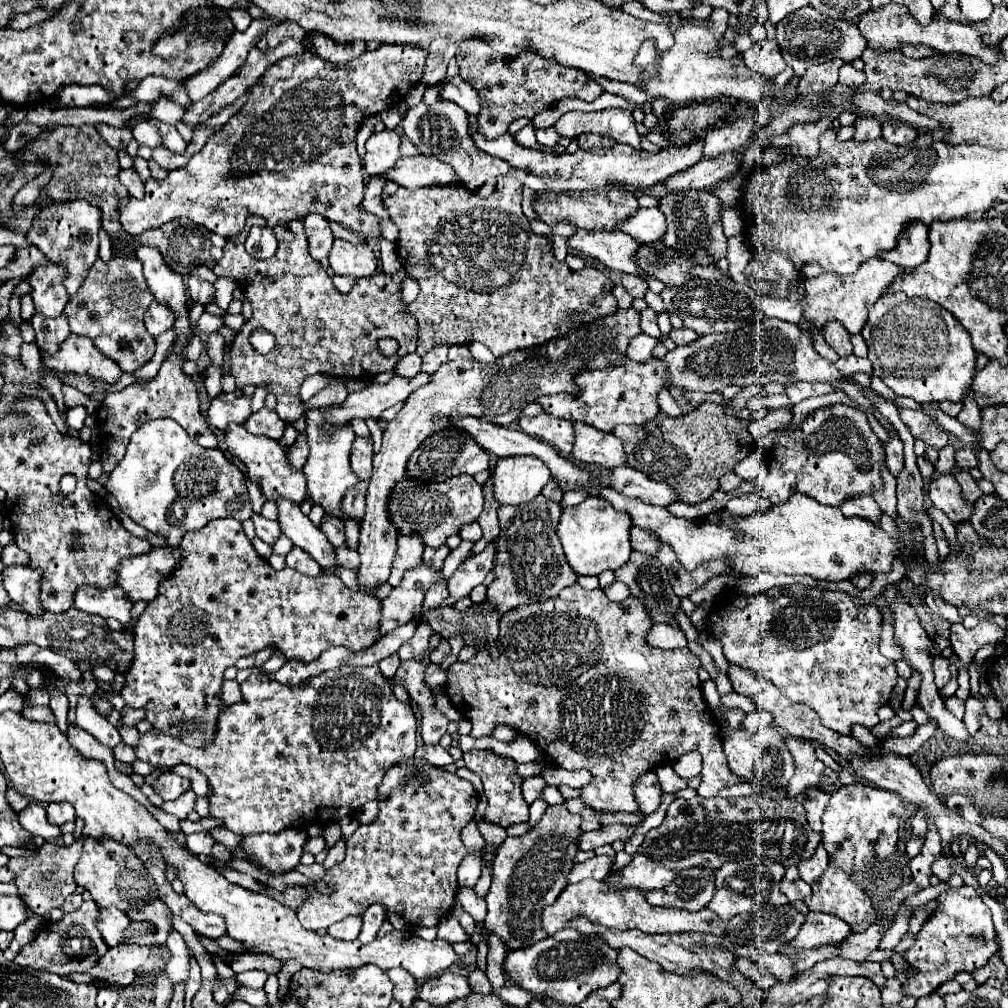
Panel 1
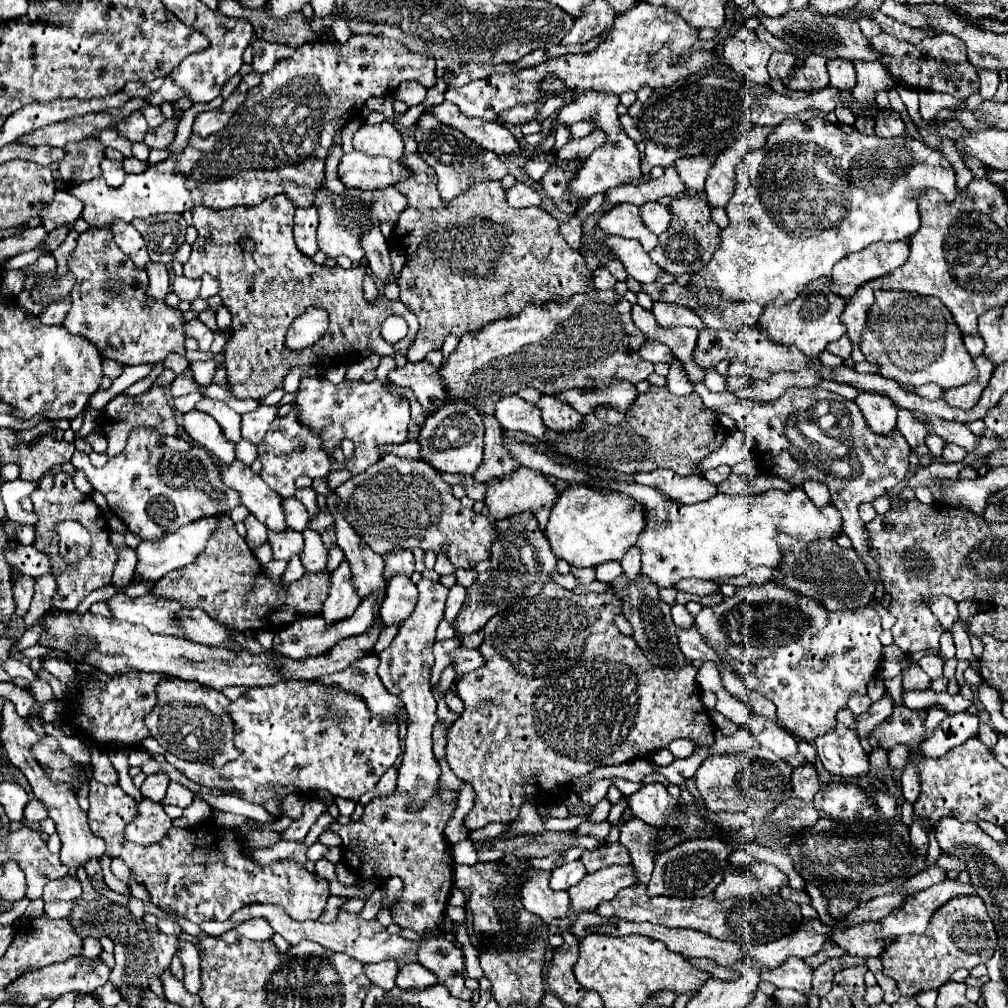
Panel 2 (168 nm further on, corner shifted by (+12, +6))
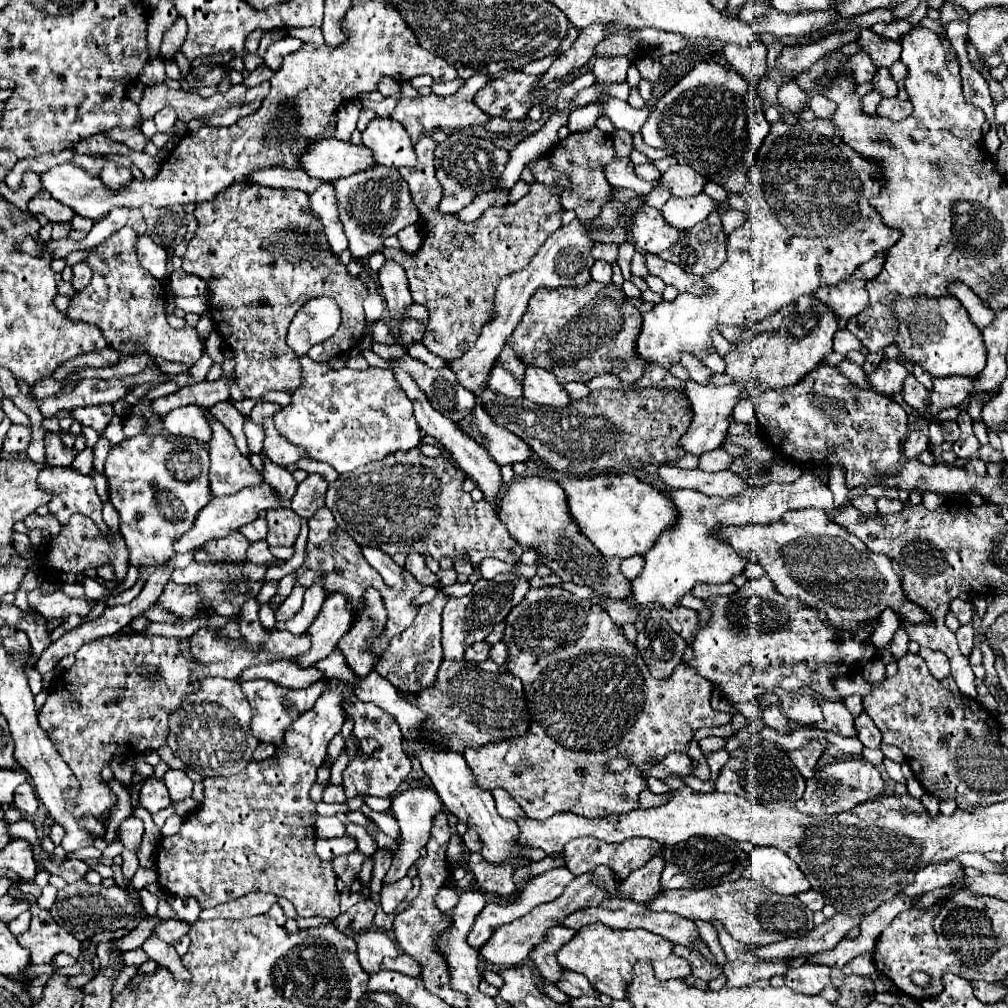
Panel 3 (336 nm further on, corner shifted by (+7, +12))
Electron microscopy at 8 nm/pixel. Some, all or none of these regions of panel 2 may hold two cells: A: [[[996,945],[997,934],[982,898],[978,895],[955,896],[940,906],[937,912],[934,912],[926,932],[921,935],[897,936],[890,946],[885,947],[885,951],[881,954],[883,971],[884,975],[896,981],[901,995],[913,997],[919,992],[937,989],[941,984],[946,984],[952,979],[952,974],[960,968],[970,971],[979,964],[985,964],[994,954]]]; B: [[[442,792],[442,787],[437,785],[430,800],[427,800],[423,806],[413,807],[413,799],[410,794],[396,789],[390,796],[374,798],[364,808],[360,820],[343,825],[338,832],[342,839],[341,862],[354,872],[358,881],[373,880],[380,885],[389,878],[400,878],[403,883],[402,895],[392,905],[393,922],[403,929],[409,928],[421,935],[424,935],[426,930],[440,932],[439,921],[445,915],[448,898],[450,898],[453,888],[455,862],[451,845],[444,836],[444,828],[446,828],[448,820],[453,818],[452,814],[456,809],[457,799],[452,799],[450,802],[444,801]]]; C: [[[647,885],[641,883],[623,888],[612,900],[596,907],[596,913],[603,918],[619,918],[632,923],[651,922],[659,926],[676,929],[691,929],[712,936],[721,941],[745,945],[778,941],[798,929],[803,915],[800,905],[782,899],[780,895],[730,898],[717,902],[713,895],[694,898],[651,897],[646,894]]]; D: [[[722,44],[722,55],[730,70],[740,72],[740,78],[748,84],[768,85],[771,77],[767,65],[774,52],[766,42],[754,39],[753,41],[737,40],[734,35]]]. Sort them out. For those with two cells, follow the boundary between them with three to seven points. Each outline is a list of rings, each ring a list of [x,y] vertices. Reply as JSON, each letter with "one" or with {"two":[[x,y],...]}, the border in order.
{"A":"one","B":"one","C":"one","D":"one"}

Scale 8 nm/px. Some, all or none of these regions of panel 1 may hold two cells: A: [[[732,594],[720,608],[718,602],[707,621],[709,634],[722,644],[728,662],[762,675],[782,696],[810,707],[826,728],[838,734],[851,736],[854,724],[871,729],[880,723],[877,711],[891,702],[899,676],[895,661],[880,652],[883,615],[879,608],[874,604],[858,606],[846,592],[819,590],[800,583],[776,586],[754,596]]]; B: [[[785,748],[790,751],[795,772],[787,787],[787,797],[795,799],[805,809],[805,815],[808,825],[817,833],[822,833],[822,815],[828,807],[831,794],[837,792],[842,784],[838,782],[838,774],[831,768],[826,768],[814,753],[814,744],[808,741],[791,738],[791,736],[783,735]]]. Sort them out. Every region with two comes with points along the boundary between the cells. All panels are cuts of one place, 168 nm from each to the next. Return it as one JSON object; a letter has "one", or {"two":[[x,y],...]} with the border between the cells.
{"A":"one","B":{"two":[[829,795],[817,786],[809,786],[795,798]]}}

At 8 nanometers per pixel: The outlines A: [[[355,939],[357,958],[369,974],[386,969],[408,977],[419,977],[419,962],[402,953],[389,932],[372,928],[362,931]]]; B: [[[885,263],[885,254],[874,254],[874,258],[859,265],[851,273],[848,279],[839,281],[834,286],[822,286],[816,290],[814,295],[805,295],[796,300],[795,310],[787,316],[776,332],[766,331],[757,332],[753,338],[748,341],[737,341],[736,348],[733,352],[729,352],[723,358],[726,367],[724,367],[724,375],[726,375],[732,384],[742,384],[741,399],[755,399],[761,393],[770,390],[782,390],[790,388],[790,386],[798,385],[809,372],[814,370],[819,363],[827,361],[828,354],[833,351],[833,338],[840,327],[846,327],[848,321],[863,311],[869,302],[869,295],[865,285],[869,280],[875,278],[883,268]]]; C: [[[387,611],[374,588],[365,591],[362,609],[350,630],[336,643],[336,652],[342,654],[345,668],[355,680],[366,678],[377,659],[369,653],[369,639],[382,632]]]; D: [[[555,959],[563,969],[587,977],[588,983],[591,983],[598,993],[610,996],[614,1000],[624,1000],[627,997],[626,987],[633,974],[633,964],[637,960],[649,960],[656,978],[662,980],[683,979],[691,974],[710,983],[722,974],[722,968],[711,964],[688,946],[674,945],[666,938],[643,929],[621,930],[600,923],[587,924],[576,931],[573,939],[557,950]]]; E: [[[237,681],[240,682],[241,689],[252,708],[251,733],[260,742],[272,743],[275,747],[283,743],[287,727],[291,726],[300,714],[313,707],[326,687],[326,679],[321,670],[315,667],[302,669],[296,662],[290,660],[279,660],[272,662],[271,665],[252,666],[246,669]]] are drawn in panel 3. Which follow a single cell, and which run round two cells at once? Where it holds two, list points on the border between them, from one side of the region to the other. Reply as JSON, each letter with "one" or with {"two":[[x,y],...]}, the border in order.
{"A":{"two":[[401,952],[395,957],[386,957],[381,962],[382,968]]},"B":{"two":[[814,295],[835,317],[840,326]]},"C":"one","D":{"two":[[674,945],[671,951],[688,963],[691,973]]},"E":{"two":[[323,679],[304,688],[285,687],[262,678],[246,679],[240,683]]}}

